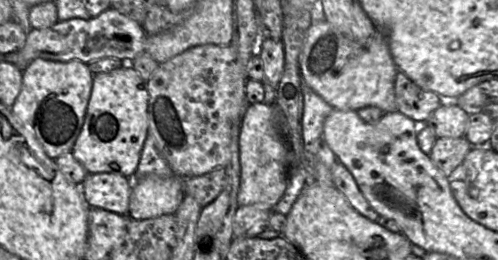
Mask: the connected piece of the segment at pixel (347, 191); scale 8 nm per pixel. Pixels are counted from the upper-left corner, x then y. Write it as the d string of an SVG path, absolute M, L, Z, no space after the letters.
M339 161L329 170L334 186L346 197L352 208L370 221L376 222L380 215L366 200L350 171Z

